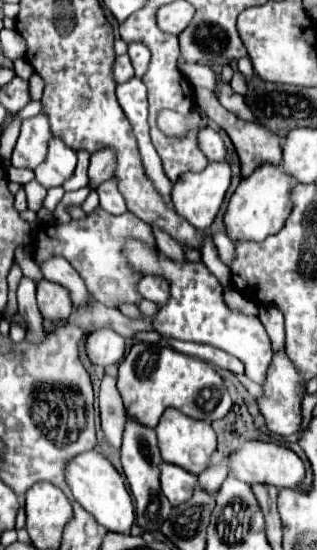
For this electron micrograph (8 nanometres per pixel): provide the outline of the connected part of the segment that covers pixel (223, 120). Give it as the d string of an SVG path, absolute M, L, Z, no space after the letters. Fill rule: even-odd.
M196 88L196 104L204 110L204 114L208 118L212 118L222 130L226 130L226 134L230 136L238 158L240 158L240 170L242 170L242 178L250 176L258 166L262 164L274 164L280 166L282 162L282 148L280 148L280 138L276 134L270 134L268 130L264 130L262 126L254 124L254 122L244 122L240 118L236 118L232 112L224 110L224 106L220 106L218 98L214 96L214 92L206 90L206 88Z

